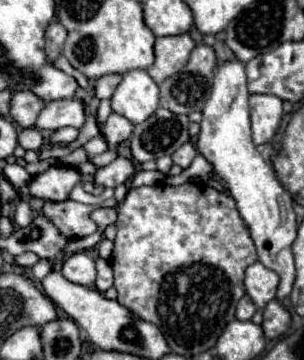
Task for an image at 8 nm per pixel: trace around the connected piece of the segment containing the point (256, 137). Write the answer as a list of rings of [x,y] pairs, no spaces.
[[[250,96],[250,120],[252,120],[252,140],[256,146],[268,144],[280,128],[282,122],[282,100],[278,96]]]

